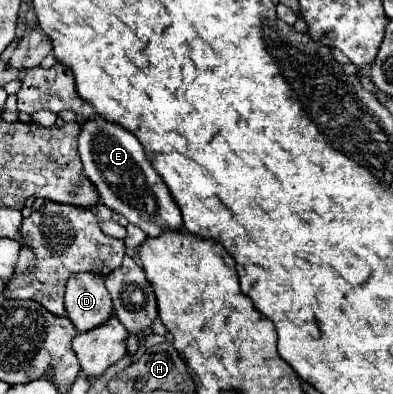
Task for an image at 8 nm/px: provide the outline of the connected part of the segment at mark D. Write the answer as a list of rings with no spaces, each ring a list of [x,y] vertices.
[[[79,272],[65,284],[65,312],[79,332],[91,330],[113,314],[111,296],[101,274]]]

